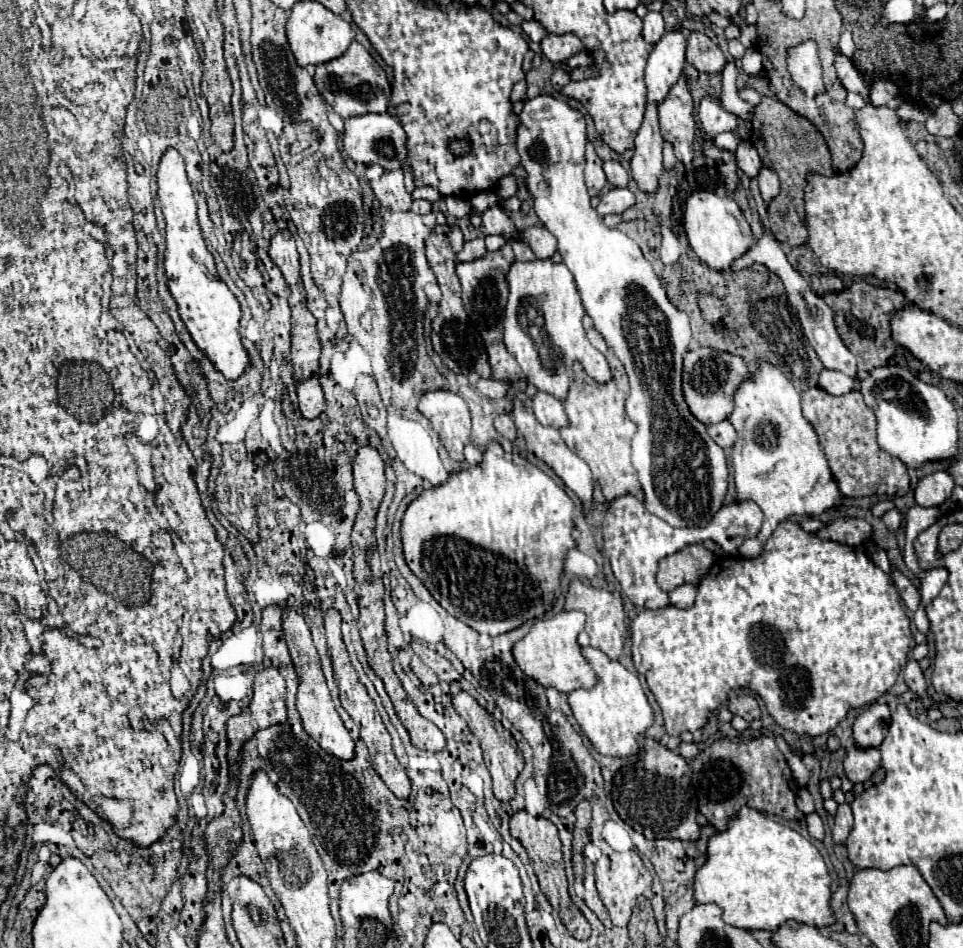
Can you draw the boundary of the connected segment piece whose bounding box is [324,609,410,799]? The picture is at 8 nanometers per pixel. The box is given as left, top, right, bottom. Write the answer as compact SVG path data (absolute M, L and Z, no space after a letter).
M328 609L326 617L324 617L324 625L326 625L326 637L328 637L330 657L332 657L332 663L334 663L336 681L338 681L338 687L340 687L340 703L342 703L342 707L348 711L348 715L354 719L354 723L358 725L358 729L360 729L360 737L362 737L364 743L368 745L368 751L370 751L372 765L374 765L376 773L384 779L384 783L390 787L390 791L392 791L396 797L406 799L406 797L410 795L410 779L408 779L408 773L406 773L406 769L398 763L398 759L396 759L396 755L394 755L394 749L392 749L392 737L390 737L388 729L384 727L382 717L380 717L380 713L378 713L374 701L372 701L370 695L366 693L366 687L358 681L356 669L352 667L350 657L348 657L348 651L346 651L346 645L344 645L344 641L342 641L340 623L342 623L340 613L338 613L336 609Z

